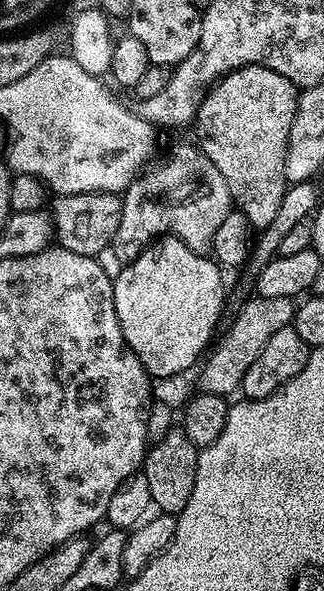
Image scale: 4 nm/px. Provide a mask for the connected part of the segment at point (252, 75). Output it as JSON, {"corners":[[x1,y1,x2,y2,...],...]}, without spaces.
{"corners":[[241,67,211,87,192,124,198,134,197,146,224,177,233,206,244,212,256,229,267,227,284,201,288,186,284,161,299,94,288,77,280,77,272,69]]}

